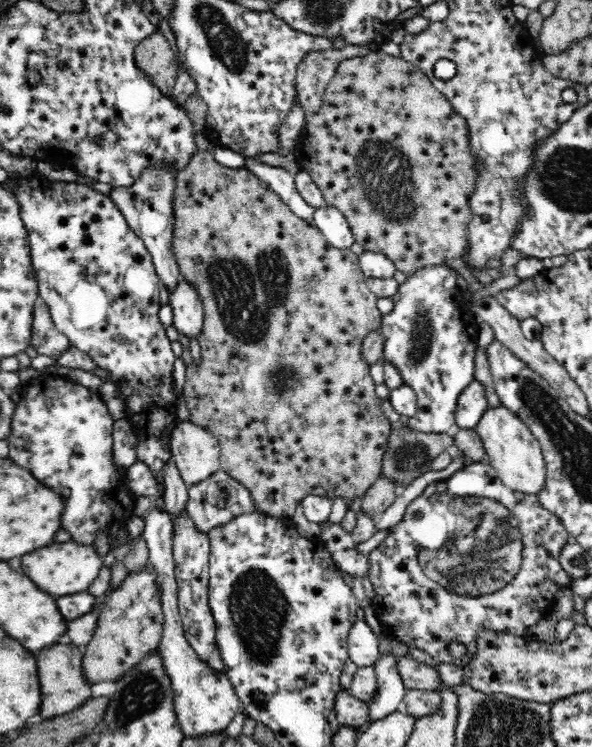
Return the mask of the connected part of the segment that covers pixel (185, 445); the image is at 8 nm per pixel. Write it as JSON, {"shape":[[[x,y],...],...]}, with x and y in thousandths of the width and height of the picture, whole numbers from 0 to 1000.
{"shape":[[[301,562],[284,593],[304,637],[318,652],[355,640],[372,628],[368,588],[321,562]]]}

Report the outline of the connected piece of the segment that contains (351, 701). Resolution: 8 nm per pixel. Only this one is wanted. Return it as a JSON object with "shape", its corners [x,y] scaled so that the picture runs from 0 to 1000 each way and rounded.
{"shape":[[[576,922],[564,934],[568,960],[576,972],[590,972],[598,977],[618,979],[625,969],[622,944],[613,937],[598,934],[588,924]]]}

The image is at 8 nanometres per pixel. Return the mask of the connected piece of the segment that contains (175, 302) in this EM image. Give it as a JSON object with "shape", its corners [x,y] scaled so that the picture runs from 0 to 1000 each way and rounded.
{"shape":[[[301,375],[297,388],[285,404],[292,416],[292,436],[301,447],[314,452],[341,454],[341,439],[348,430],[343,404],[333,388],[314,375]]]}

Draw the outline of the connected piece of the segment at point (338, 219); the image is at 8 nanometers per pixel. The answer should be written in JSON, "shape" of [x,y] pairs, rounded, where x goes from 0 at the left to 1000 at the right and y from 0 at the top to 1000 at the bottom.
{"shape":[[[551,276],[532,280],[529,300],[561,329],[574,335],[591,333],[600,324],[586,292],[569,278]]]}

